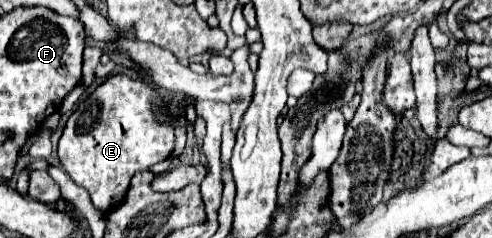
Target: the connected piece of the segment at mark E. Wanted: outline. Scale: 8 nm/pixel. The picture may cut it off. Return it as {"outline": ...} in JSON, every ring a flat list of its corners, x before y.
{"outline":[[120,73,112,75,78,103,78,109,68,117,58,141,58,159,70,179,88,191,98,211,106,211,114,197,126,193,134,173,146,171,172,155,176,143,174,127,158,123,152,111,152,105,160,101,162,95,158,89,146,85,142,79]]}

